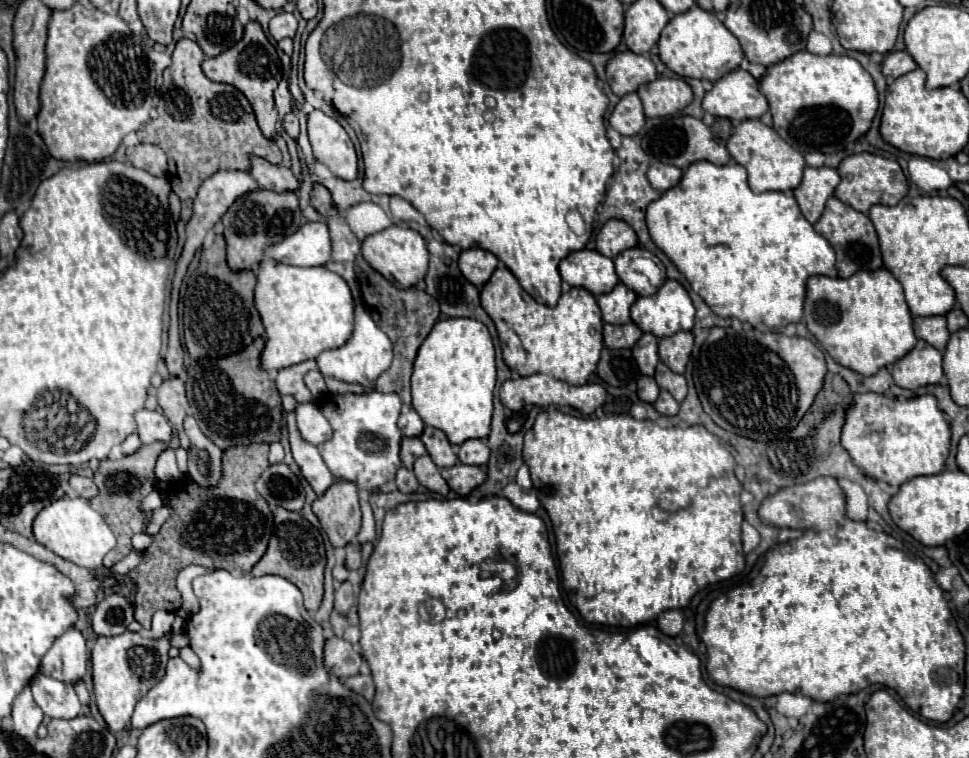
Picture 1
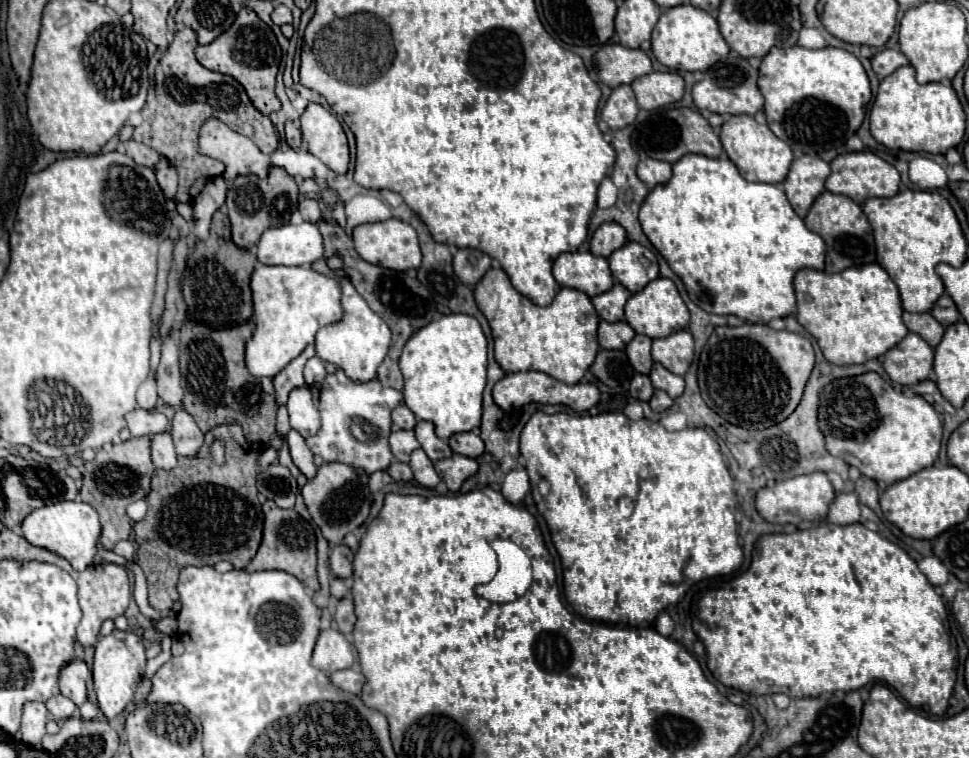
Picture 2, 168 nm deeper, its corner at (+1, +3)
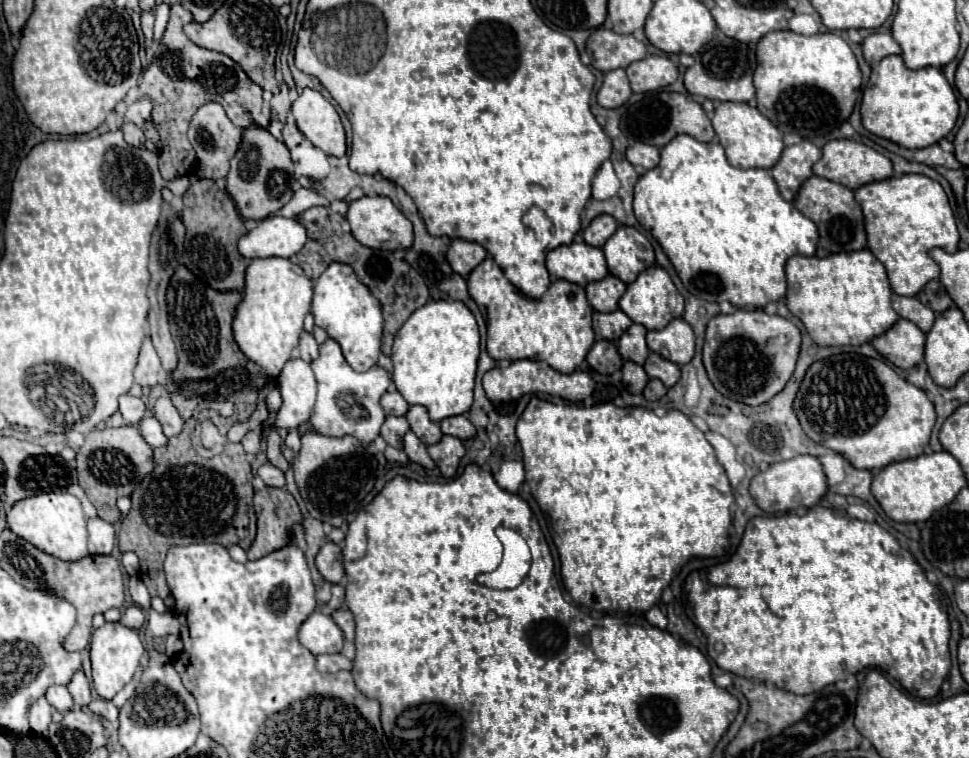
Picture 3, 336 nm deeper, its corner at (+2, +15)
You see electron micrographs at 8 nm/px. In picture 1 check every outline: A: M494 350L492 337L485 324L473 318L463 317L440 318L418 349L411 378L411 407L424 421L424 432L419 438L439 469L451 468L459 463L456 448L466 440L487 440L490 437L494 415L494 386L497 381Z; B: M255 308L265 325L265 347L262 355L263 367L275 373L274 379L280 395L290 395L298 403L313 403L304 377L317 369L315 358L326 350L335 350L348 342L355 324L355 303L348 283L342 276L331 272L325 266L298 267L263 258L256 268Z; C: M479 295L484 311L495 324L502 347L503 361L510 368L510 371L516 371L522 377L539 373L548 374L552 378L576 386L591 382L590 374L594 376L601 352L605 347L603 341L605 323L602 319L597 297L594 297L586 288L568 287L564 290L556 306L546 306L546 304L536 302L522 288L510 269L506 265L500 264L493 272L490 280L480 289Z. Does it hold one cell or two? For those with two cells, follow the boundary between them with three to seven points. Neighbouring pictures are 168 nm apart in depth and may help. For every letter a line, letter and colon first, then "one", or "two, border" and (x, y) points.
A: two, border (425, 425), (431, 425), (440, 429), (456, 447)
B: two, border (314, 359), (306, 359), (282, 367), (275, 373)
C: one

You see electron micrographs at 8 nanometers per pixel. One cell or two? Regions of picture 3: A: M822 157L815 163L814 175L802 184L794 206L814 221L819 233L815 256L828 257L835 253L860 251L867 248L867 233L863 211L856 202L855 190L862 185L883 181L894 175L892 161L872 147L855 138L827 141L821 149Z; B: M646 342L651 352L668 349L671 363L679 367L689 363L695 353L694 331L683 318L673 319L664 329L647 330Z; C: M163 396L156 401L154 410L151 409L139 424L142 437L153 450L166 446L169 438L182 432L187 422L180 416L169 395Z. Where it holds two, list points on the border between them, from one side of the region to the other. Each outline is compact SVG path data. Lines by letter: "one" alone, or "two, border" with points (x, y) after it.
A: two, border (814, 175), (817, 174), (829, 180), (834, 180), (854, 190)
B: one
C: two, border (151, 412), (161, 424), (163, 433), (168, 438)

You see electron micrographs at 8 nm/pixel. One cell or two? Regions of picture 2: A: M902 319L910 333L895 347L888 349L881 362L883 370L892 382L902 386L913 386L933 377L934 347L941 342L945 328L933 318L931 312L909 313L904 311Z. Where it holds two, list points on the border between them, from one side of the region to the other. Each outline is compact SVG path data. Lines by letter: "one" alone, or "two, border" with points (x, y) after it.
A: two, border (910, 333), (916, 332), (933, 348)

